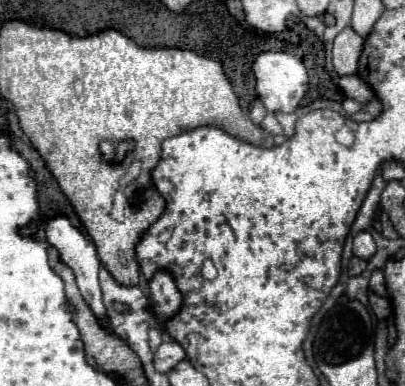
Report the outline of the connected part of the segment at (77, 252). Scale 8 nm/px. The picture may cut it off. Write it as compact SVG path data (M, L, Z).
M54 217L54 219L50 219L48 225L46 225L46 237L48 237L50 245L54 245L60 251L62 261L74 271L76 281L78 281L78 289L80 289L84 301L88 303L88 307L92 309L92 313L98 317L100 325L102 327L110 327L110 319L106 317L106 307L100 301L100 297L102 297L100 295L100 283L98 283L100 261L98 261L98 255L96 255L96 247L92 243L88 243L86 235L80 229L74 229L72 223L66 217Z

